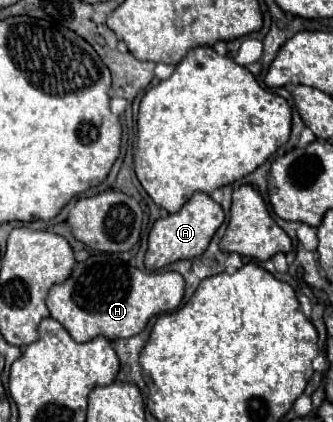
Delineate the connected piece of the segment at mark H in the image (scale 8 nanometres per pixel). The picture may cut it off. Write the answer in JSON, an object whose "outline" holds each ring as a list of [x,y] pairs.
{"outline":[[[93,253],[87,261],[73,267],[65,283],[49,289],[47,307],[77,343],[95,337],[121,339],[141,333],[153,315],[173,311],[181,305],[185,279],[175,271],[139,271],[137,267],[121,261],[117,255]]]}

